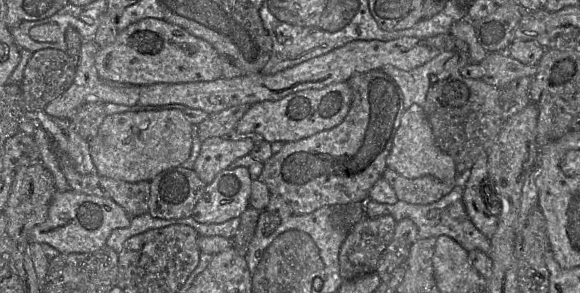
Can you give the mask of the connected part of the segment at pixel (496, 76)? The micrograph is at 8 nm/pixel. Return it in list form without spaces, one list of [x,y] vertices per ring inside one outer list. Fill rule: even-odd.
[[[506,52],[489,53],[480,63],[484,69],[482,80],[498,89],[521,77],[533,78],[538,65],[527,65]]]

